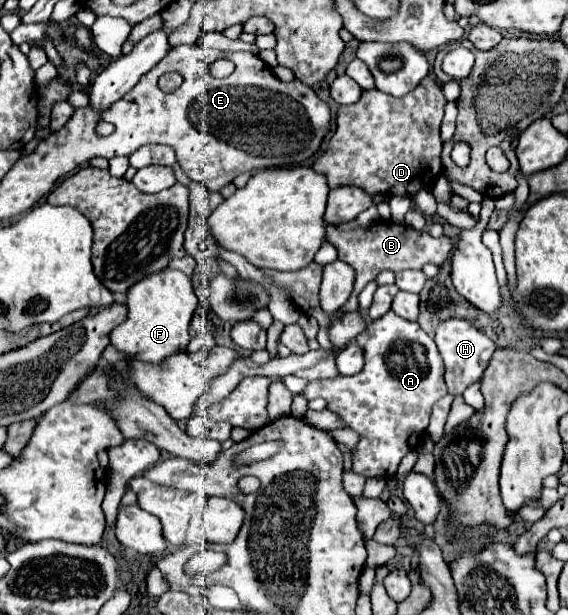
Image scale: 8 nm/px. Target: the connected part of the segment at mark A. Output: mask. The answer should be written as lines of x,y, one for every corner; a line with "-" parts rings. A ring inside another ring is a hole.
387,311
383,317
369,321
363,335
359,335
357,345
363,349
365,367
353,377
335,377
323,383
311,383
301,393
305,399
321,397
327,401
327,409
337,413
341,421
359,435
353,455
353,471
365,477
393,477
397,473
399,461
413,451
425,437
429,425
431,407
447,395
447,385
443,381
443,359
437,351
435,341
419,327
419,323
405,321
403,317

